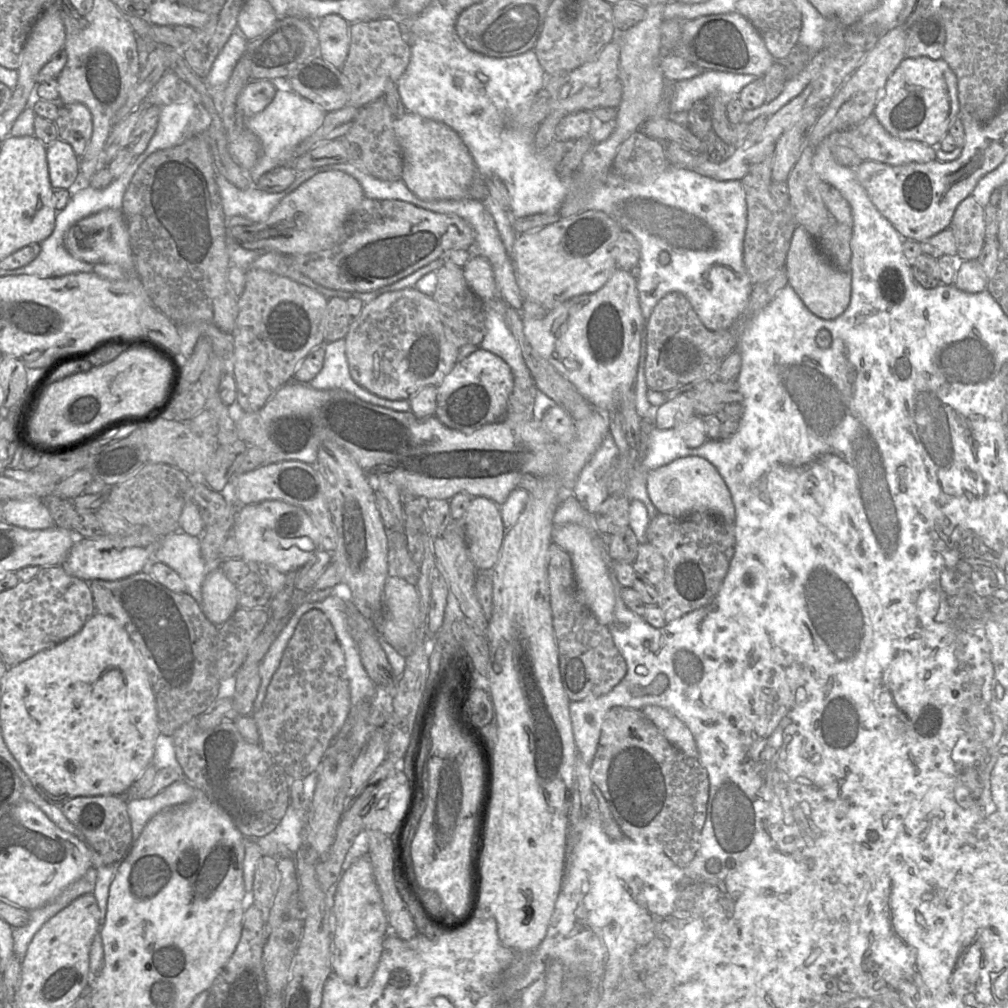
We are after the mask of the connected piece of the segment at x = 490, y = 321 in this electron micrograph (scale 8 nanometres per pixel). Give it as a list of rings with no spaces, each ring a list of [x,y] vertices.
[[[490,303],[486,304],[486,334],[483,341],[478,345],[460,347],[457,353],[457,361],[463,360],[478,349],[486,350],[508,363],[514,376],[514,385],[520,388],[535,386],[517,340],[508,329],[503,318],[490,308]]]

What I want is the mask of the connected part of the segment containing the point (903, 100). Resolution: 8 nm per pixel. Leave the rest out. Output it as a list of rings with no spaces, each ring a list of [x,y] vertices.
[[[927,56],[905,57],[886,82],[884,95],[877,102],[873,114],[882,126],[893,136],[913,139],[938,146],[956,118],[960,115],[957,77],[944,59]]]

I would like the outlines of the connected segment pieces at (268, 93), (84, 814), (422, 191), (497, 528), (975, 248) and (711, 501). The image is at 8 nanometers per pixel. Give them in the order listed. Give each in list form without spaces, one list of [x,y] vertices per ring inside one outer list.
[[[269,80],[249,82],[237,98],[237,108],[244,118],[263,111],[273,100],[277,86]]]
[[[118,795],[78,796],[64,802],[61,810],[106,863],[119,865],[128,855],[133,845],[131,821],[127,803]]]
[[[405,112],[393,121],[393,129],[402,149],[403,171],[400,180],[422,200],[462,200],[469,198],[469,188],[477,172],[476,164],[461,137],[450,126]]]
[[[484,496],[472,497],[462,519],[468,551],[477,570],[492,570],[499,558],[506,528],[495,502]]]
[[[970,195],[957,206],[950,224],[961,261],[975,260],[985,243],[984,207]]]
[[[685,456],[650,471],[647,475],[647,492],[661,514],[683,517],[692,513],[712,513],[728,524],[737,518],[731,491],[716,467],[700,456]]]

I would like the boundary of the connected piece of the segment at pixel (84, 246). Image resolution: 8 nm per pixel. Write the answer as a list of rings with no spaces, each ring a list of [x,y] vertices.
[[[103,209],[75,222],[64,235],[64,247],[76,259],[96,263],[111,263],[128,274],[135,274],[134,259],[125,217],[121,210]]]

